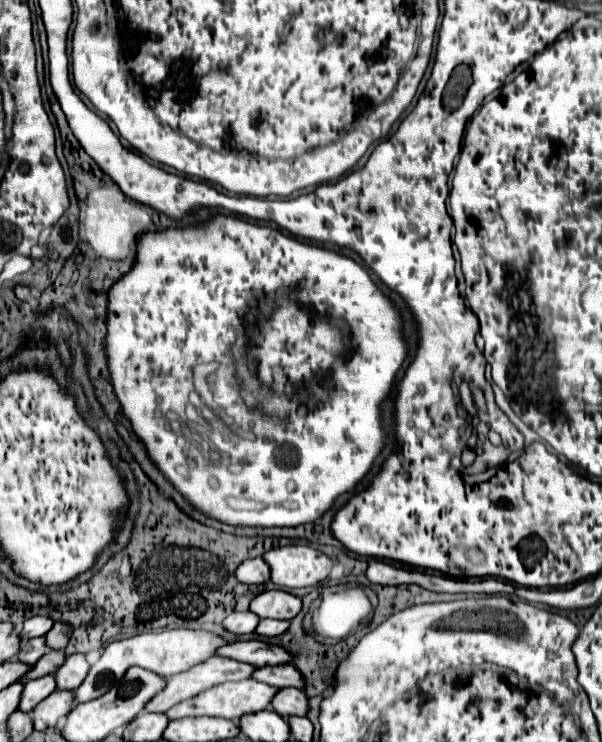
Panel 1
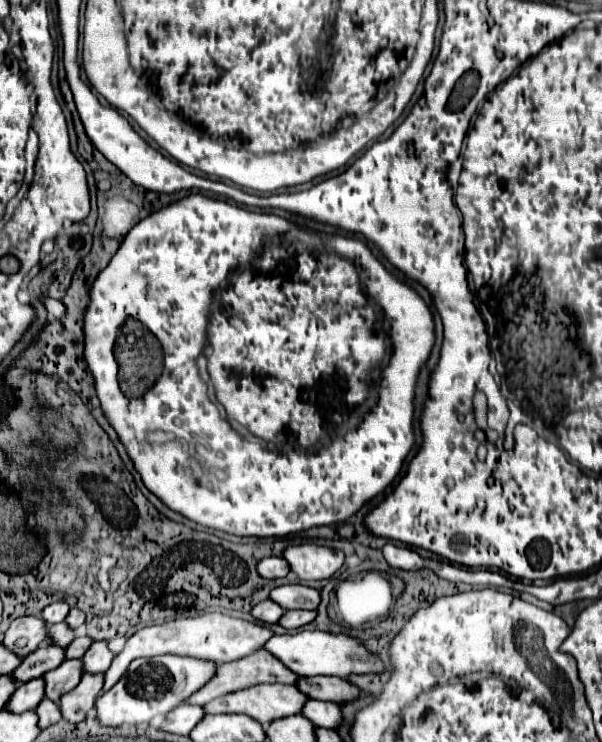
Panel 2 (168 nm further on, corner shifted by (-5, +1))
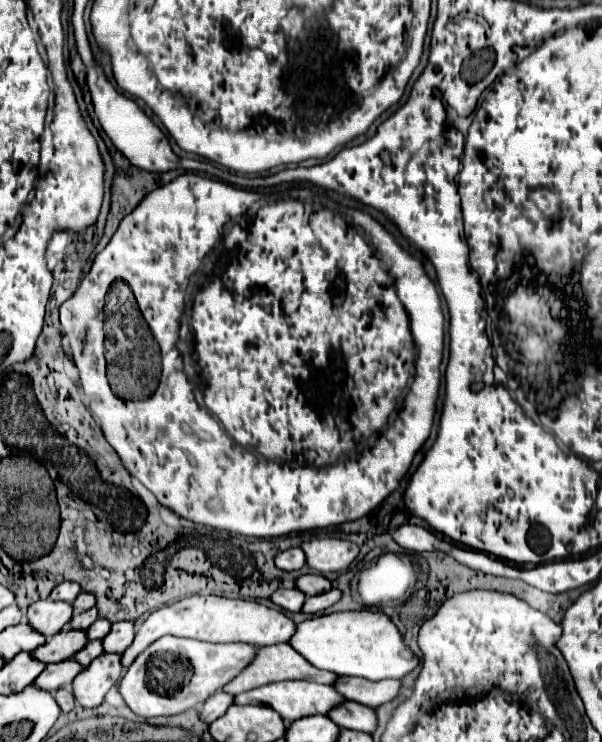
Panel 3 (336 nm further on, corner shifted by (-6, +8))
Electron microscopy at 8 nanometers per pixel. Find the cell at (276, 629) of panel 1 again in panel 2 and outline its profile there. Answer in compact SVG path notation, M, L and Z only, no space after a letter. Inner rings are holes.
M287 611L281 619L279 619L279 625L287 631L293 631L293 629L299 629L307 623L311 623L315 619L315 611Z

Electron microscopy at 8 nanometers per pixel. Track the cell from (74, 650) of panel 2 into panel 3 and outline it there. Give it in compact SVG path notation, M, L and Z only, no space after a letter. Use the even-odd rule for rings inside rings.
M98 618L86 632L88 632L90 640L96 640L96 638L104 638L104 636L110 632L110 626L112 626L110 620L106 620L106 618Z

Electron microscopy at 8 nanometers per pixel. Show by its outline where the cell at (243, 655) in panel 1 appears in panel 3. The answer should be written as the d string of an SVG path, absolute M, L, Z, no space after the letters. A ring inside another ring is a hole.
M382 610L334 612L304 620L298 624L298 634L292 636L290 646L316 668L336 672L338 676L358 676L366 680L404 678L420 664L414 652L404 644L396 624Z

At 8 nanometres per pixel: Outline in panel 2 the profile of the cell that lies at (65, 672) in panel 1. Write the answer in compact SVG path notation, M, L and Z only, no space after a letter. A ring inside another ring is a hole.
M95 641L81 659L83 673L89 673L89 675L105 673L109 669L111 661L113 661L113 653L107 649L107 643L105 641Z

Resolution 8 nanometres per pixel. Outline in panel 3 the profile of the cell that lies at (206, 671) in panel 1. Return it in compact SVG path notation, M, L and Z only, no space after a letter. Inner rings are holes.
M274 644L274 646L258 648L258 656L256 656L254 664L250 664L250 668L246 668L246 672L240 672L240 676L236 676L230 684L226 684L224 692L240 694L240 692L254 690L254 688L260 688L260 686L266 686L266 684L272 684L272 682L282 682L282 680L310 680L310 682L332 686L338 680L338 676L334 672L314 668L290 644Z

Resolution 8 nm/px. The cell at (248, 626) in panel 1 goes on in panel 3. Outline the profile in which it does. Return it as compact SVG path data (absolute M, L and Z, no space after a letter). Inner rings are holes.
M296 588L294 590L278 590L274 592L274 596L270 596L270 600L284 608L284 610L290 610L290 612L300 612L302 610L302 604L306 600L306 594L304 592L298 592Z

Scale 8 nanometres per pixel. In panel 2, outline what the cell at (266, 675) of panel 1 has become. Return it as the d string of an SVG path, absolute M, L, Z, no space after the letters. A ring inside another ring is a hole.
M299 677L297 679L297 689L305 693L311 699L321 699L321 701L333 701L333 703L343 703L355 699L359 693L353 685L349 685L341 677Z

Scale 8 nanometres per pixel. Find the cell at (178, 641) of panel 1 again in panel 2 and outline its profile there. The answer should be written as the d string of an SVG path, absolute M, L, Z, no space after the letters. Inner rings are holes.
M209 613L209 615L201 615L201 617L189 617L189 619L175 619L163 625L153 625L153 627L145 627L137 633L133 633L123 651L119 655L115 655L111 667L105 673L105 683L101 691L109 691L119 679L121 675L127 671L129 663L137 657L157 657L157 655L179 655L179 657L195 657L195 659L203 659L203 661L213 661L213 663L227 663L233 659L239 659L243 655L249 655L253 651L259 651L263 647L263 643L271 637L273 633L259 625L259 623L249 623L243 619L235 619L223 613Z

